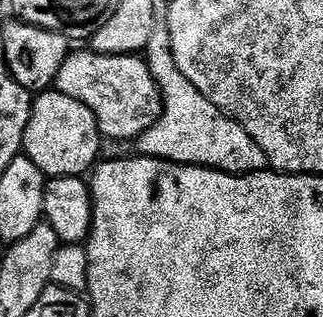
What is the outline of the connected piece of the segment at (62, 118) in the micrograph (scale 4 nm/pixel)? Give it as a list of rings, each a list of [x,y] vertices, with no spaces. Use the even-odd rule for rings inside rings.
[[[54,89],[34,96],[29,125],[25,125],[22,154],[33,161],[37,169],[41,169],[43,176],[53,179],[70,175],[86,176],[100,158],[99,142],[101,136],[95,112],[81,101]]]

